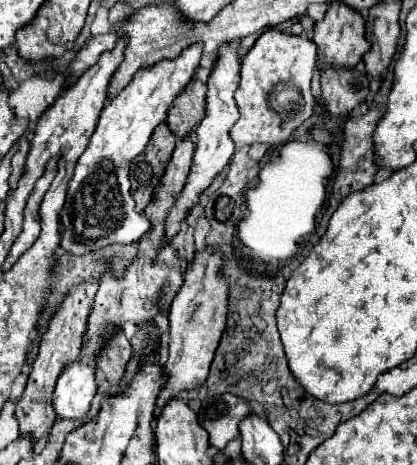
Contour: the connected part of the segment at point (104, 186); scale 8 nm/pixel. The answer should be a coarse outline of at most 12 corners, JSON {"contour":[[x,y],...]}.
{"contour":[[201,45],[141,69],[101,111],[59,213],[87,255],[135,243],[129,163],[199,67]]}

